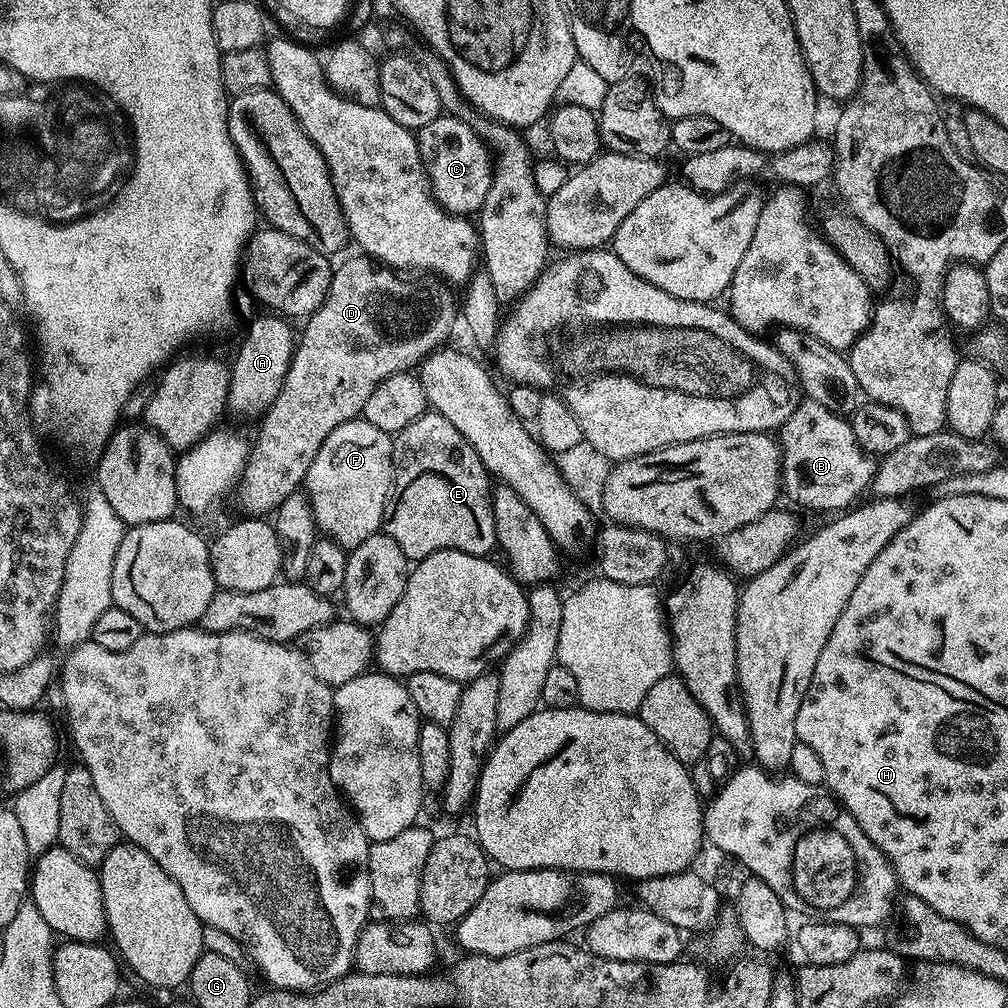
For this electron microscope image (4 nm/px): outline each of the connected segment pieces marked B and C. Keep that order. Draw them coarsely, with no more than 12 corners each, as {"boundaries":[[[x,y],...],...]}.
{"boundaries":[[[801,399],[779,428],[783,491],[851,509],[877,461],[851,423]],[[441,114],[415,133],[436,200],[479,213],[494,156],[467,119]]]}

